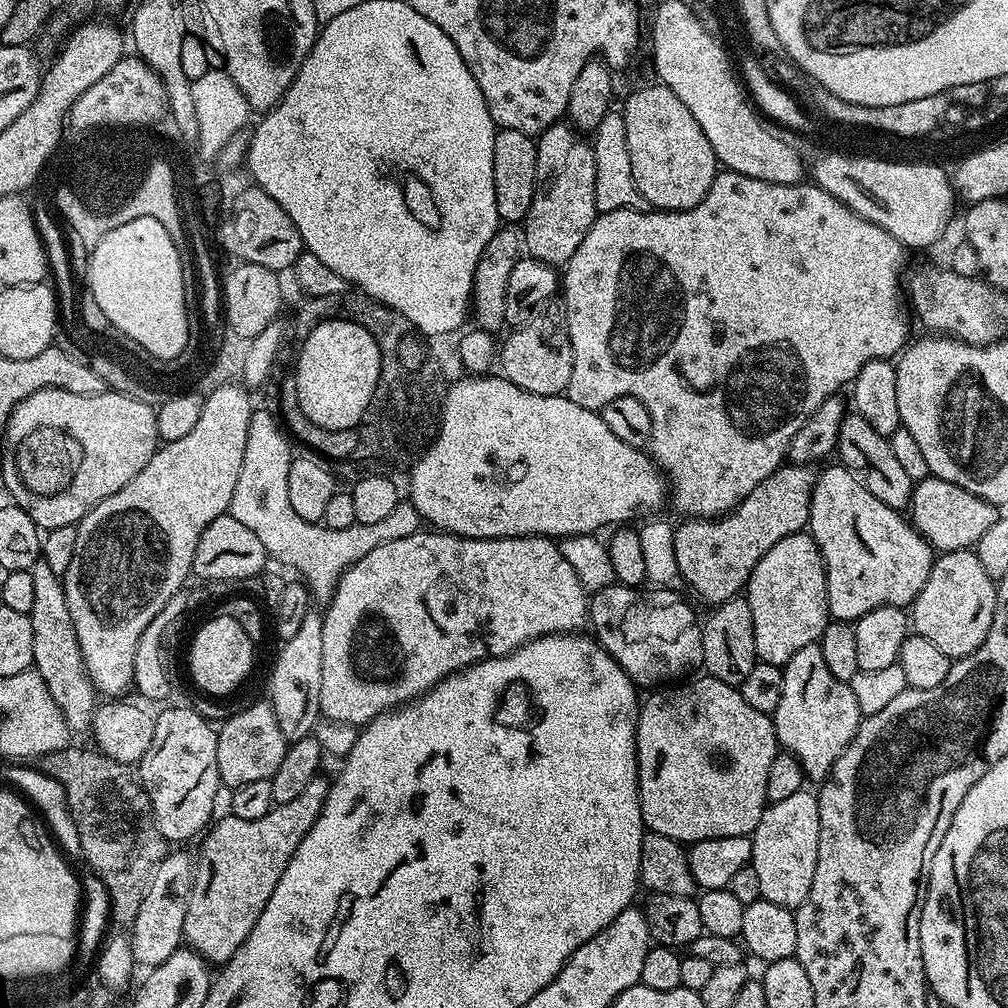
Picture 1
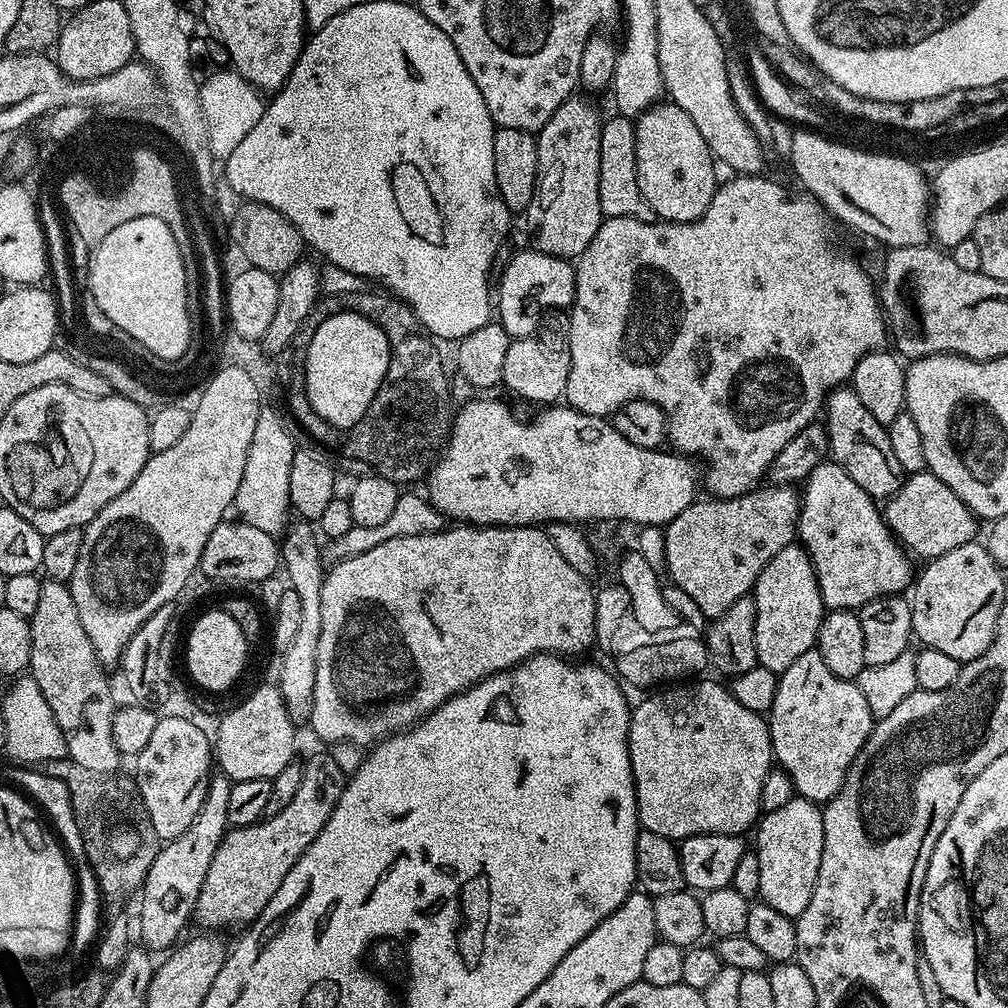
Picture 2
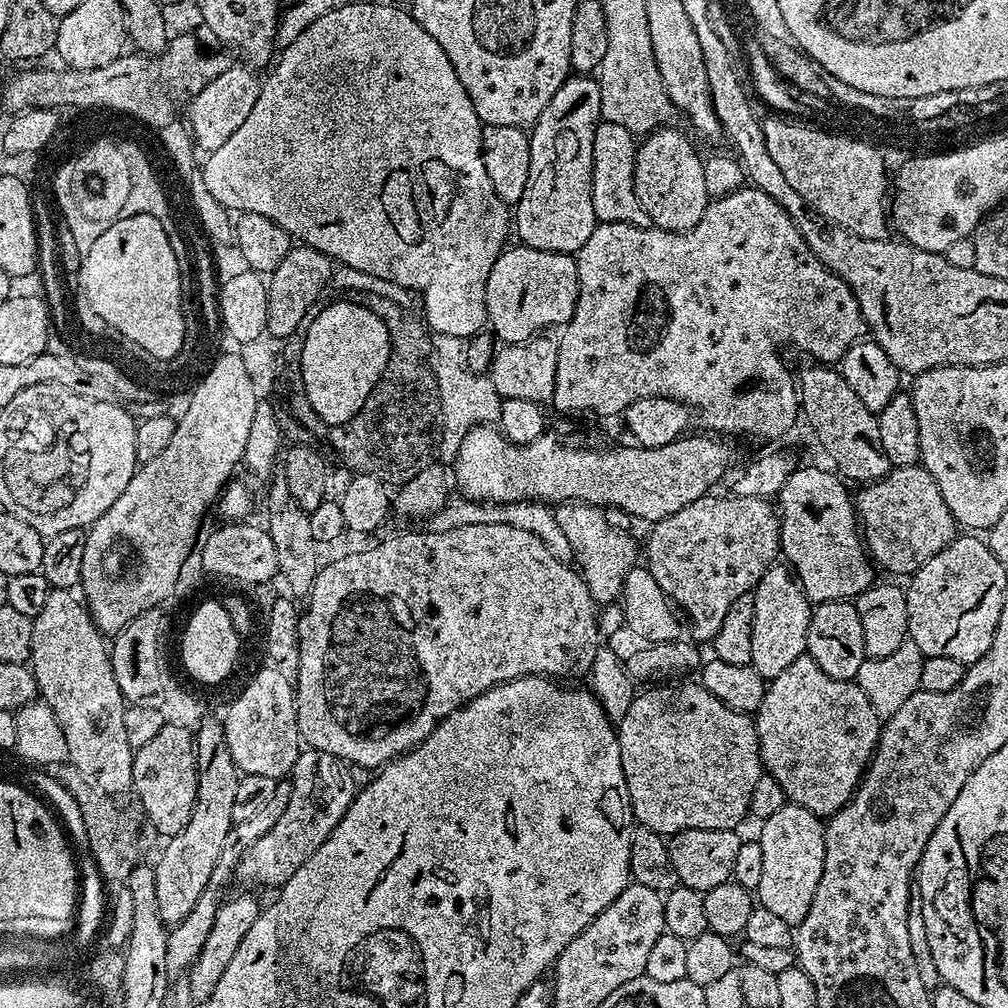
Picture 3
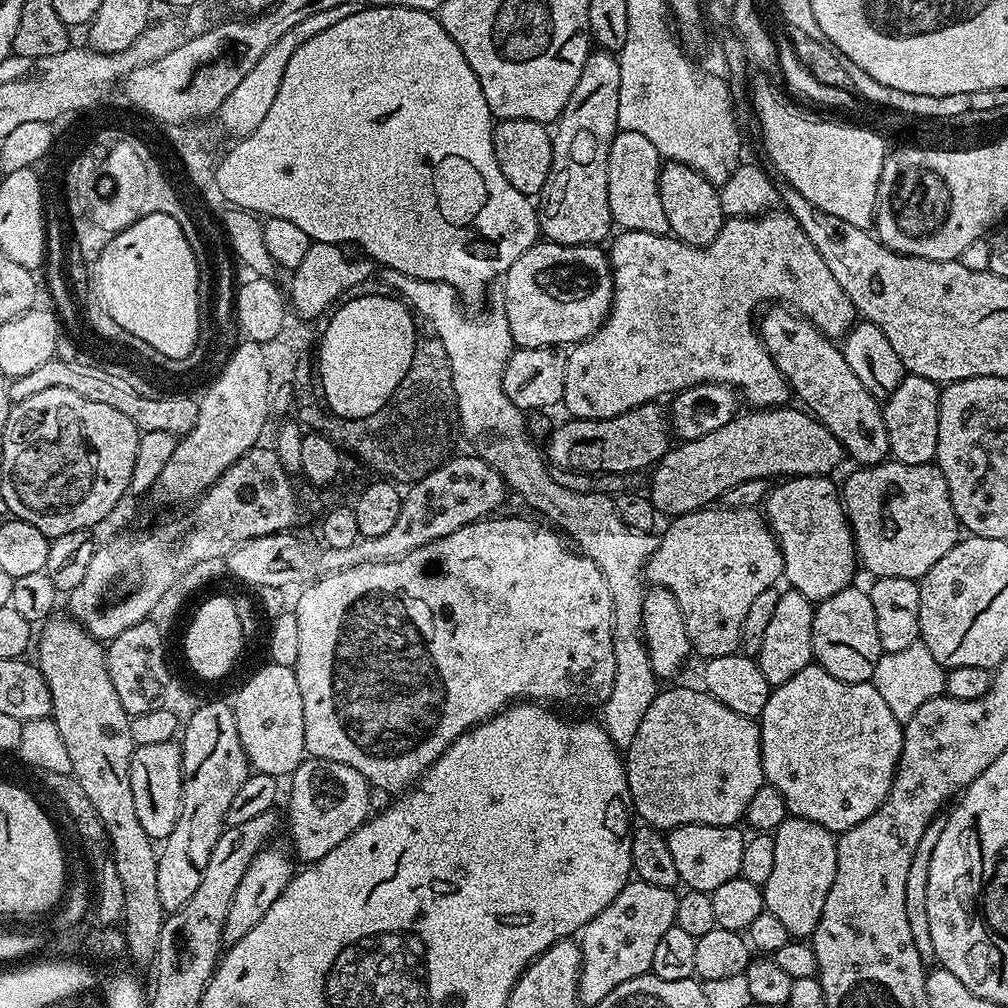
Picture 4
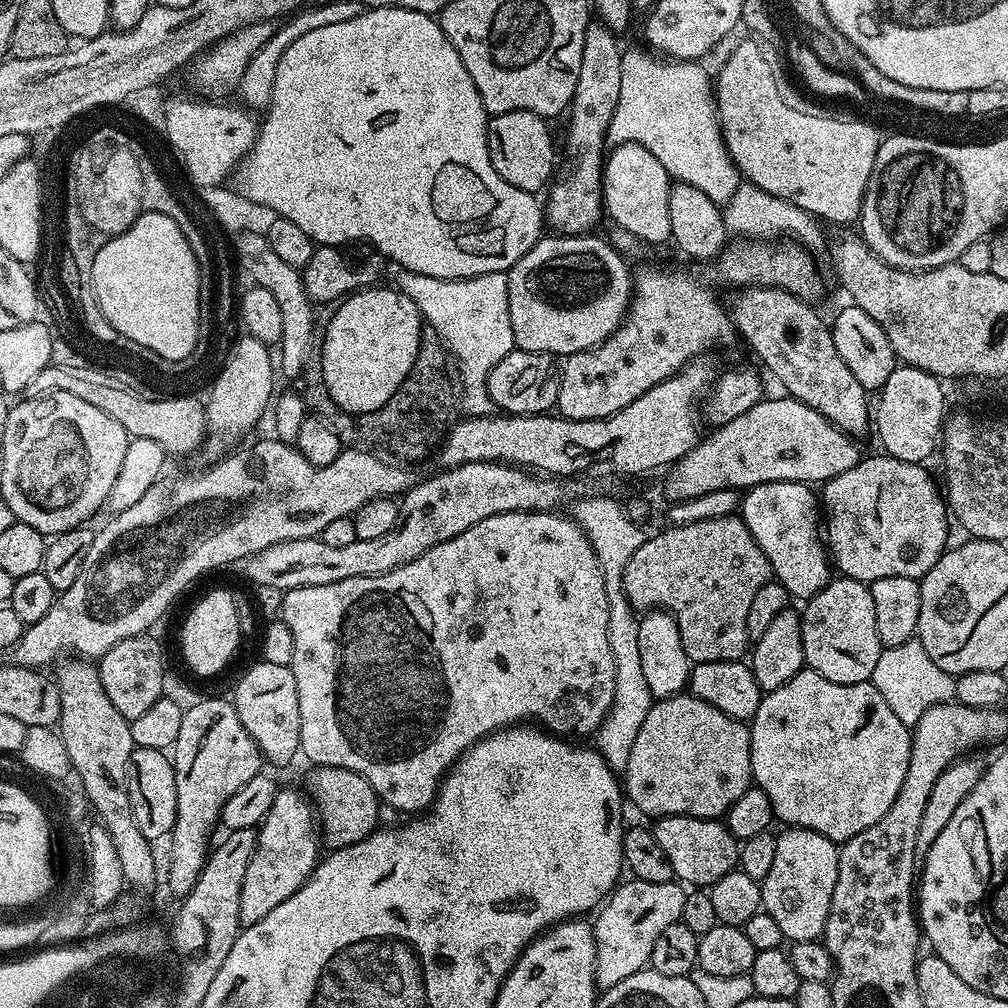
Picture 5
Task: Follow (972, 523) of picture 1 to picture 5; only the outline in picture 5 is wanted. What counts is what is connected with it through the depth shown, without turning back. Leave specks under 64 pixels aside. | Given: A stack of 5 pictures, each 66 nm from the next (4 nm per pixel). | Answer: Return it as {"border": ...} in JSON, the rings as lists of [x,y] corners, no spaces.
{"border":[[[879,454],[880,456],[865,455],[861,460],[854,465],[850,470],[846,470],[842,474],[838,474],[833,480],[827,481],[823,485],[824,496],[822,492],[822,520],[826,526],[826,548],[830,553],[831,563],[834,565],[841,577],[849,580],[863,580],[871,582],[878,578],[914,578],[920,580],[931,570],[938,562],[938,558],[944,555],[949,547],[948,541],[948,520],[950,524],[950,512],[946,507],[945,497],[936,489],[936,484],[932,481],[932,476],[927,472],[927,467],[924,464],[911,464],[910,462],[902,462],[898,458],[887,454]]]}

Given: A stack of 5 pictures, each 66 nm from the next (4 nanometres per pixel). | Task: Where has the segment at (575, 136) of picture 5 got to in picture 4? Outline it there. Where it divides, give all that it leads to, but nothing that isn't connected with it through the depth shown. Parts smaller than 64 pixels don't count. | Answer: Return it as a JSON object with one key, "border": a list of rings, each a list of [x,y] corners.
{"border":[[[589,51],[582,74],[578,74],[578,86],[574,86],[574,94],[570,94],[550,132],[552,157],[536,209],[538,232],[547,243],[599,245],[604,242],[600,240],[609,239],[608,231],[613,231],[610,198],[606,190],[606,166],[610,142],[618,131],[619,85],[619,59],[611,52]]]}

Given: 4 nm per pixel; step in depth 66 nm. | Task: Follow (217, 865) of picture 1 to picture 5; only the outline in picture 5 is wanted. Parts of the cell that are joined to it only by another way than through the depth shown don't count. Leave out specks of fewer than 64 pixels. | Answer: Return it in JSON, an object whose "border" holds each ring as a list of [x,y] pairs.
{"border":[[[321,764],[307,770],[309,772],[304,776],[302,788],[314,801],[314,808],[318,813],[318,832],[325,849],[345,848],[354,842],[365,840],[369,834],[377,831],[376,819],[380,816],[382,801],[364,776],[338,766]]]}

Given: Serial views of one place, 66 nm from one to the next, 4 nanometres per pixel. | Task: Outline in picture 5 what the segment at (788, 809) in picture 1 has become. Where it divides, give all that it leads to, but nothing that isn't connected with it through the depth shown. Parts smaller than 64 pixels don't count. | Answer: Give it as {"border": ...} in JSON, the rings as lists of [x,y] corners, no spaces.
{"border":[[[785,827],[783,831],[776,836],[770,874],[760,886],[760,903],[782,930],[785,941],[820,940],[830,914],[830,898],[834,898],[834,882],[838,882],[839,847],[814,830]]]}

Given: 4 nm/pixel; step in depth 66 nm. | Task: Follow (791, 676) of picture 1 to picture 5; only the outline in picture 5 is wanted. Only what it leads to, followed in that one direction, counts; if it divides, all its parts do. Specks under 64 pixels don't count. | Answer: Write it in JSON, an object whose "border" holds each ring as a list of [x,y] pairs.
{"border":[[[805,667],[804,671],[794,674],[790,682],[778,686],[778,690],[764,692],[758,710],[752,715],[750,721],[750,766],[755,787],[761,788],[770,798],[772,815],[781,825],[790,828],[805,828],[814,830],[826,838],[830,838],[837,846],[844,844],[854,834],[862,834],[862,830],[870,830],[874,822],[878,822],[894,806],[894,798],[898,798],[898,790],[902,790],[902,782],[906,778],[906,770],[910,762],[910,746],[912,733],[909,725],[898,722],[898,717],[890,706],[886,706],[886,698],[878,694],[878,690],[871,682],[858,682],[857,684],[839,684],[830,682],[830,678],[822,678],[814,669]]]}

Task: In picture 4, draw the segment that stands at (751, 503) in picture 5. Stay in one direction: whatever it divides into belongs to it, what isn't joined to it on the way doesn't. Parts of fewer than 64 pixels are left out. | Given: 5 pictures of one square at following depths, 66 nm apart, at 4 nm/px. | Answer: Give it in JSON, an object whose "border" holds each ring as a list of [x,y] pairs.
{"border":[[[794,476],[771,489],[765,496],[762,505],[762,515],[776,537],[780,546],[780,554],[784,559],[783,579],[788,580],[787,587],[791,591],[802,594],[813,602],[819,602],[838,594],[843,588],[853,583],[852,575],[858,572],[858,557],[856,555],[855,541],[852,539],[851,528],[844,513],[844,503],[841,493],[823,476]]]}

